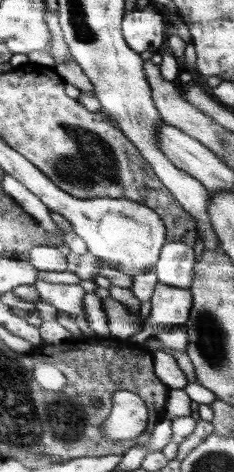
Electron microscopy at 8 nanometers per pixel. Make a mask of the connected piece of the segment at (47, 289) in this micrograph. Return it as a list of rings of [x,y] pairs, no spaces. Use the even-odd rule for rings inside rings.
[[[35,280],[33,285],[42,301],[51,303],[58,311],[72,315],[80,323],[85,318],[82,306],[85,290],[79,284],[54,284],[43,280]]]

